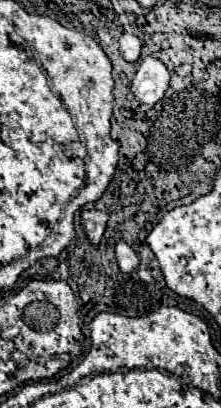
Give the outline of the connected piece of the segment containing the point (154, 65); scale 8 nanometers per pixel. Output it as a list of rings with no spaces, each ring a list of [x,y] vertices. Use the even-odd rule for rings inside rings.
[[[144,57],[132,81],[132,93],[140,103],[158,103],[170,85],[170,73],[156,57]]]

